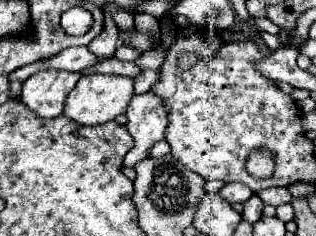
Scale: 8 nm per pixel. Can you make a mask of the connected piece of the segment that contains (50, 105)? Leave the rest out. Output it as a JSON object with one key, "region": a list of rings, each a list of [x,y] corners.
{"region":[[[52,68],[36,72],[22,84],[20,100],[40,118],[60,116],[64,110],[64,100],[80,76],[80,72],[64,72]]]}

